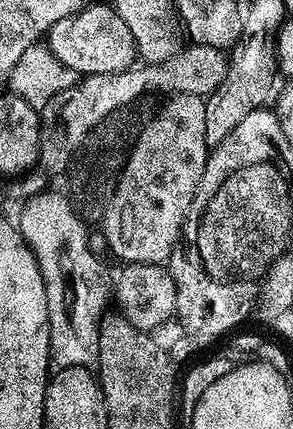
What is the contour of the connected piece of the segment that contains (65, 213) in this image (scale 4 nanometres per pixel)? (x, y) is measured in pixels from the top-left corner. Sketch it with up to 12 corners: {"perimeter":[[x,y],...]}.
{"perimeter":[[61,190],[21,204],[55,368],[98,362],[102,283]]}

